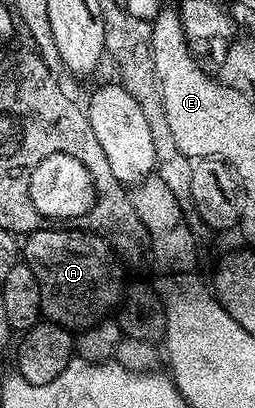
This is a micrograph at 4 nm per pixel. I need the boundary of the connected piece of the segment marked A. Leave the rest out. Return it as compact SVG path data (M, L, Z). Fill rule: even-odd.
M43 226L24 240L24 263L39 286L41 315L63 326L86 326L97 321L118 299L123 299L120 261L101 236L85 230L65 232L65 227Z

